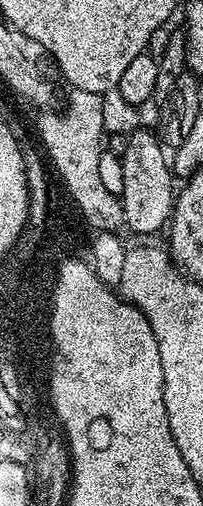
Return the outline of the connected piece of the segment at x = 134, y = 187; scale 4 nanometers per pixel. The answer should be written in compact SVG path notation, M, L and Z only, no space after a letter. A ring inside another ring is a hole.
M137 128L127 138L128 146L121 150L122 172L124 174L124 190L120 194L122 204L122 217L125 228L128 227L134 233L148 235L156 232L169 222L169 217L174 208L176 198L176 185L174 187L174 174L168 164L168 157L157 137Z

